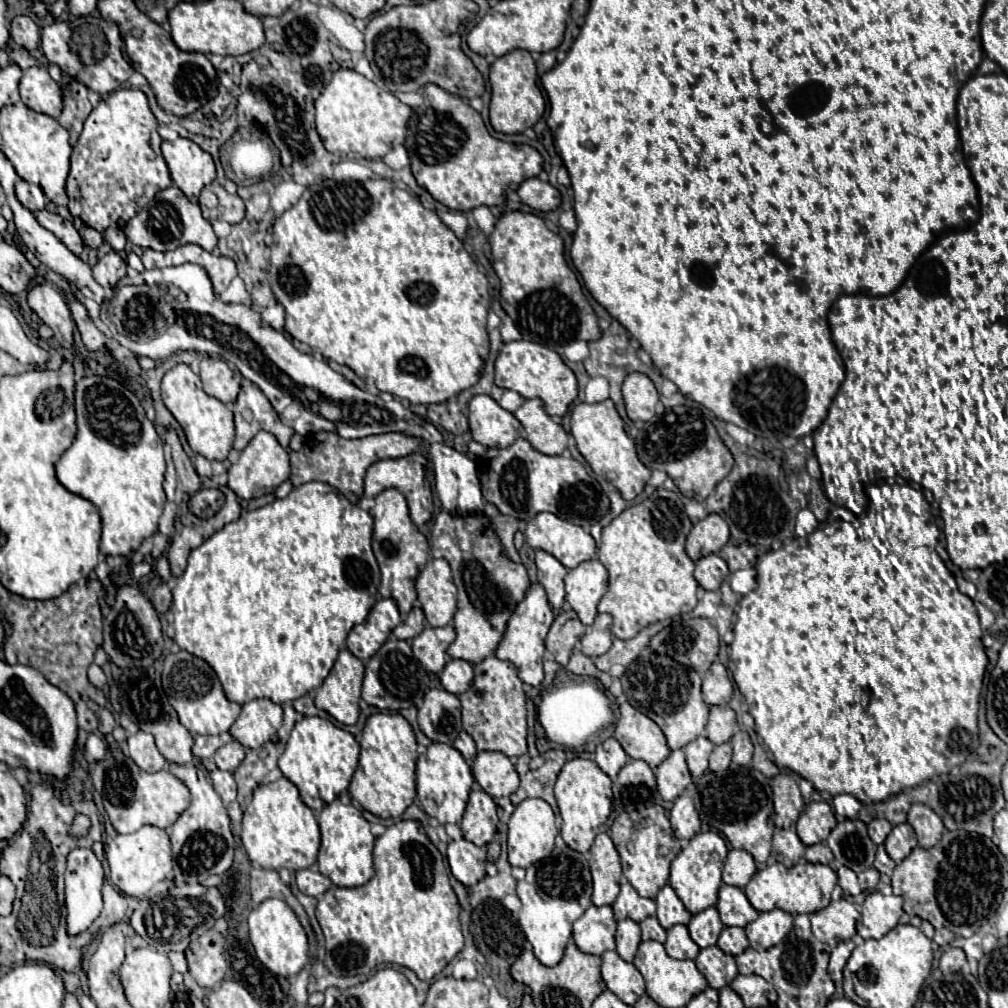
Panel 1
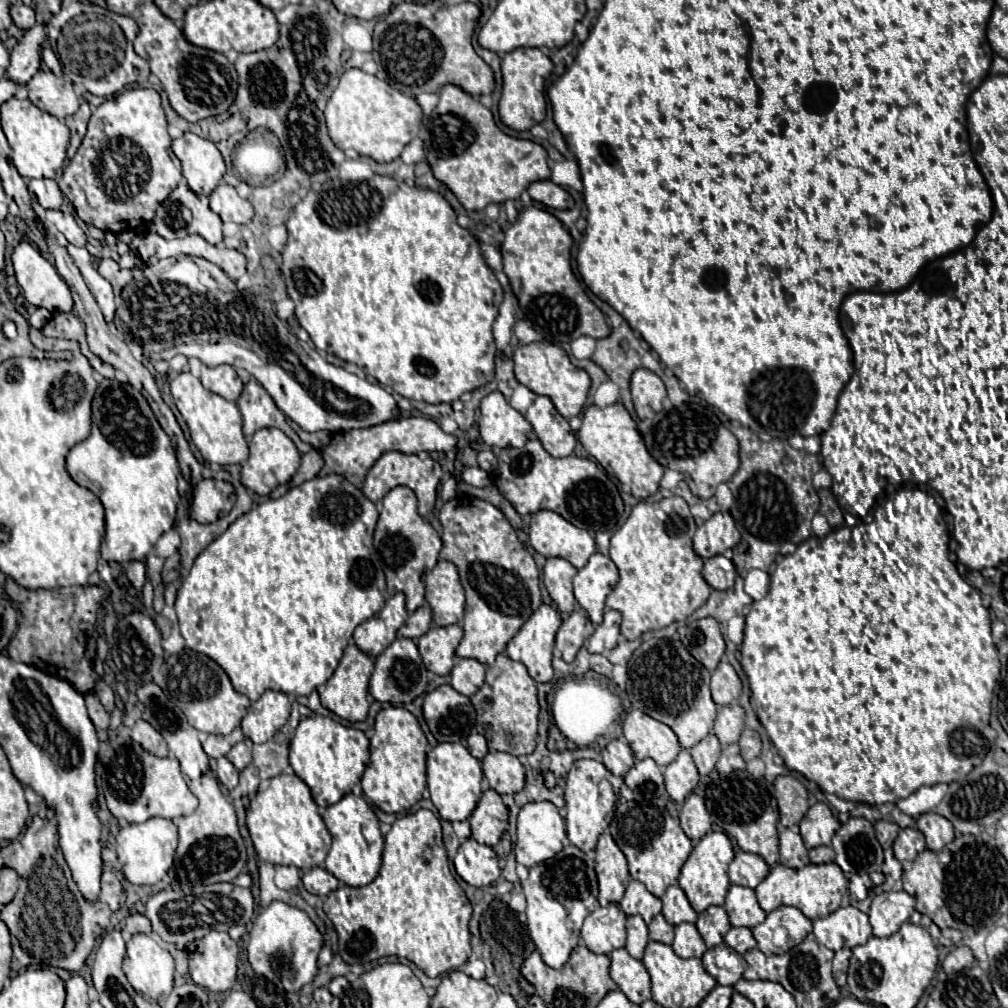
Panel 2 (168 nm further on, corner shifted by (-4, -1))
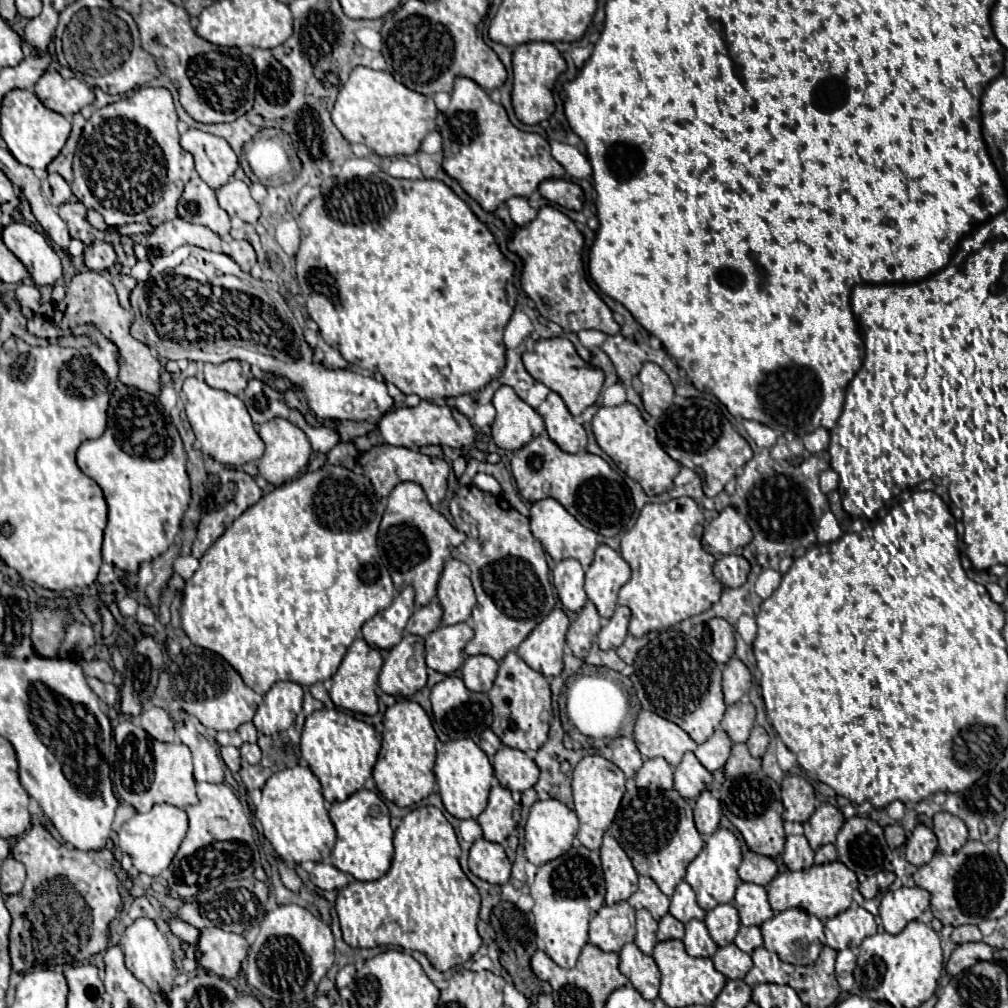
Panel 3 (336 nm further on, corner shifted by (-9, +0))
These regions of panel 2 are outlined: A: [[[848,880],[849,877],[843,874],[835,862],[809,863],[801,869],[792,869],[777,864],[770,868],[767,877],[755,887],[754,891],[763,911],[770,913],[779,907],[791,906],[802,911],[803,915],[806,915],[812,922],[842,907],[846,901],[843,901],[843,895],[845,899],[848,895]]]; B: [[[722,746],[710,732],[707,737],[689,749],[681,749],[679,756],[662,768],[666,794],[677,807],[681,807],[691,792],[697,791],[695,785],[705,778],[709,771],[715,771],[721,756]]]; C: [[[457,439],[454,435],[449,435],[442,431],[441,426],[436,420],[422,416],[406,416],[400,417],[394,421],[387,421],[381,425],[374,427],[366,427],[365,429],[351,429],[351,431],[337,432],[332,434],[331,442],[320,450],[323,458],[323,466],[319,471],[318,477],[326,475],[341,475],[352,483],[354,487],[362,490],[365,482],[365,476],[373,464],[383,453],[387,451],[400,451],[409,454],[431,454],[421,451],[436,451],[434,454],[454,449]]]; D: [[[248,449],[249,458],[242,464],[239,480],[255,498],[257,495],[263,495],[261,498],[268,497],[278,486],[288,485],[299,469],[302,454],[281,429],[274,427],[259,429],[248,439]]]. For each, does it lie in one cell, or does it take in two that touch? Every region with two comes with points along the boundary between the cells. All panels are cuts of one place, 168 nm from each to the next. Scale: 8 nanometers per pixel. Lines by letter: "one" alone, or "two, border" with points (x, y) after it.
A: one
B: two, border (688, 749), (698, 775), (701, 778)
C: one
D: one

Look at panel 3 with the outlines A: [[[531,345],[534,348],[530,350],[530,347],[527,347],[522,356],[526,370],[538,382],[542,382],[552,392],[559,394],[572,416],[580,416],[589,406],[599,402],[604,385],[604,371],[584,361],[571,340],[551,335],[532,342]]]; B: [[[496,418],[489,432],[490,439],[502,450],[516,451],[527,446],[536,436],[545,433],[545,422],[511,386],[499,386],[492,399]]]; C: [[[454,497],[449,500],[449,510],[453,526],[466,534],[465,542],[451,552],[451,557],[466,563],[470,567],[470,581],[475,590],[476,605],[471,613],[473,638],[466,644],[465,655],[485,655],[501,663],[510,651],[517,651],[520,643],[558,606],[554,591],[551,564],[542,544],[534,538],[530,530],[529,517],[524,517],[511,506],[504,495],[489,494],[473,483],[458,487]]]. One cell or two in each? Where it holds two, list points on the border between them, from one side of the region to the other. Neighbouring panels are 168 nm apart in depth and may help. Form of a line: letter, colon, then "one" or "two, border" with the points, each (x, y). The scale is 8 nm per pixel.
A: one
B: one
C: one

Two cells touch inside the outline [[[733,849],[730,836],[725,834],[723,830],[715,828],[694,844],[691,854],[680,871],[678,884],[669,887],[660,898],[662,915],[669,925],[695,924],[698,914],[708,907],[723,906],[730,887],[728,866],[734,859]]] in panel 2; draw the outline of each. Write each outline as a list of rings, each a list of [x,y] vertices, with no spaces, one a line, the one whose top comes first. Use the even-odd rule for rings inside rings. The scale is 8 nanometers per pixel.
[[[715,828],[694,844],[691,854],[680,871],[678,884],[697,914],[711,906],[723,906],[730,887],[728,866],[734,859],[733,849],[730,836],[723,830]]]
[[[679,884],[669,887],[660,899],[662,901],[662,915],[669,925],[695,924],[698,914],[689,904],[689,900],[687,900],[687,896]]]

